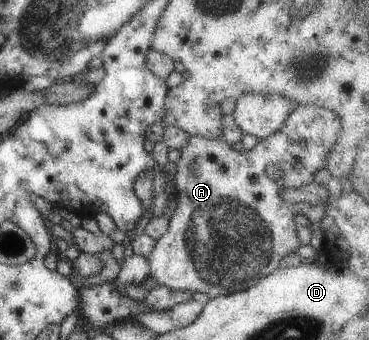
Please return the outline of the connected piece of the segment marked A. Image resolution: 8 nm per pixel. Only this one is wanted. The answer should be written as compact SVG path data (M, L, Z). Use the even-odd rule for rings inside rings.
M297 104L282 127L259 140L250 151L235 151L219 138L189 136L187 144L179 150L180 155L173 162L177 207L168 219L165 234L155 240L151 252L143 256L149 266L148 277L155 281L156 286L164 286L175 292L187 291L204 300L245 290L272 273L278 268L281 258L295 252L300 245L294 218L302 216L311 223L323 218L325 203L288 203L284 195L291 189L312 182L313 173L324 167L329 147L340 136L341 127L340 117L332 110L314 104ZM270 163L282 170L281 179L271 181L266 177L263 169Z

